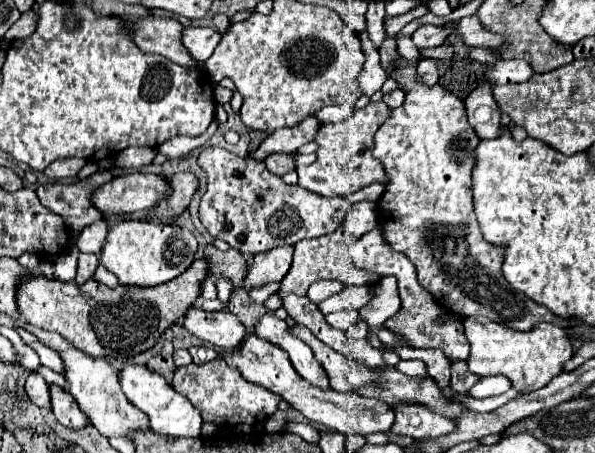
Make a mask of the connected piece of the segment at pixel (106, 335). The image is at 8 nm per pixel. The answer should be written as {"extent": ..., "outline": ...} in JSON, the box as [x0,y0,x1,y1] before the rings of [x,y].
{"extent":[17,260,207,358],"outline":[[[195,260],[179,278],[175,278],[175,282],[165,282],[163,286],[117,286],[109,290],[101,282],[89,280],[78,286],[77,294],[69,292],[69,286],[73,284],[43,274],[29,274],[17,288],[17,308],[31,326],[61,334],[77,350],[83,350],[89,356],[131,358],[153,348],[163,330],[185,316],[199,298],[199,284],[205,274],[207,262]]]}

